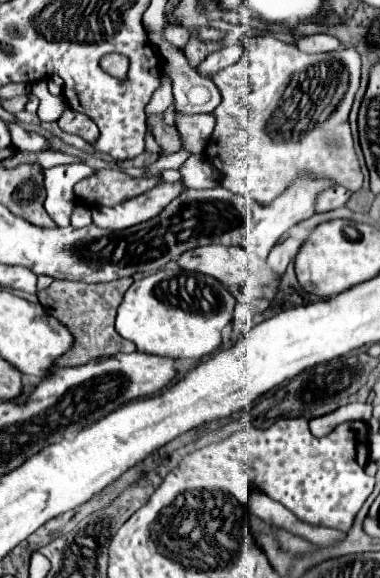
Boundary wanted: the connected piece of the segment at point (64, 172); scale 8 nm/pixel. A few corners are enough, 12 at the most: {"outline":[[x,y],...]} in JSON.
{"outline":[[64,164],[44,170],[46,212],[70,224],[74,184],[92,168]]}

